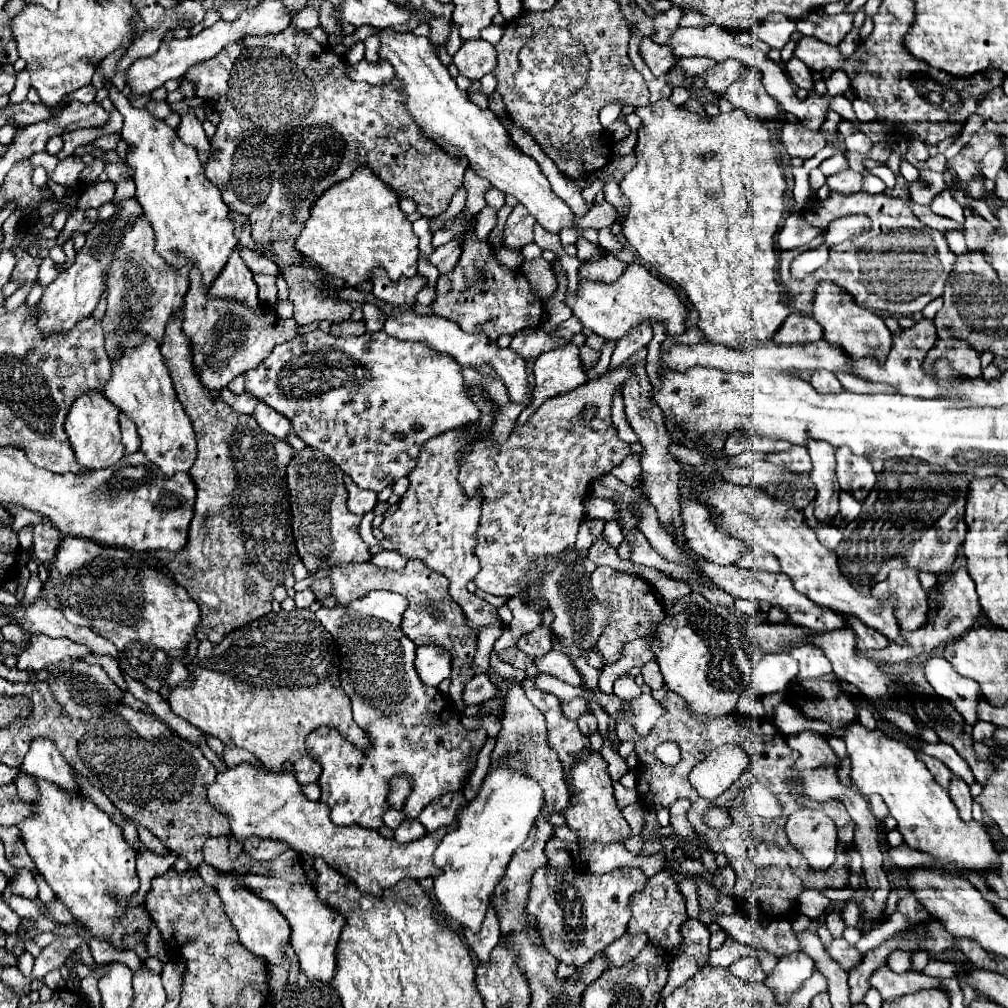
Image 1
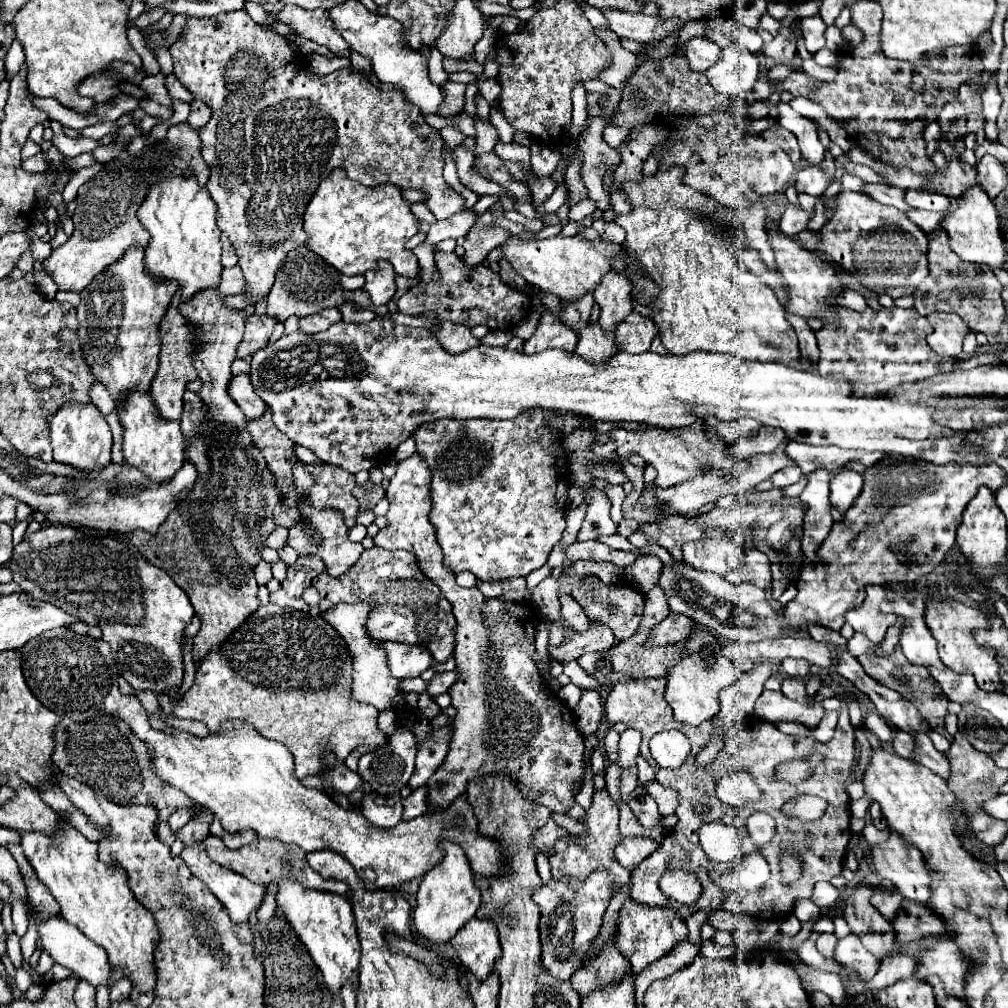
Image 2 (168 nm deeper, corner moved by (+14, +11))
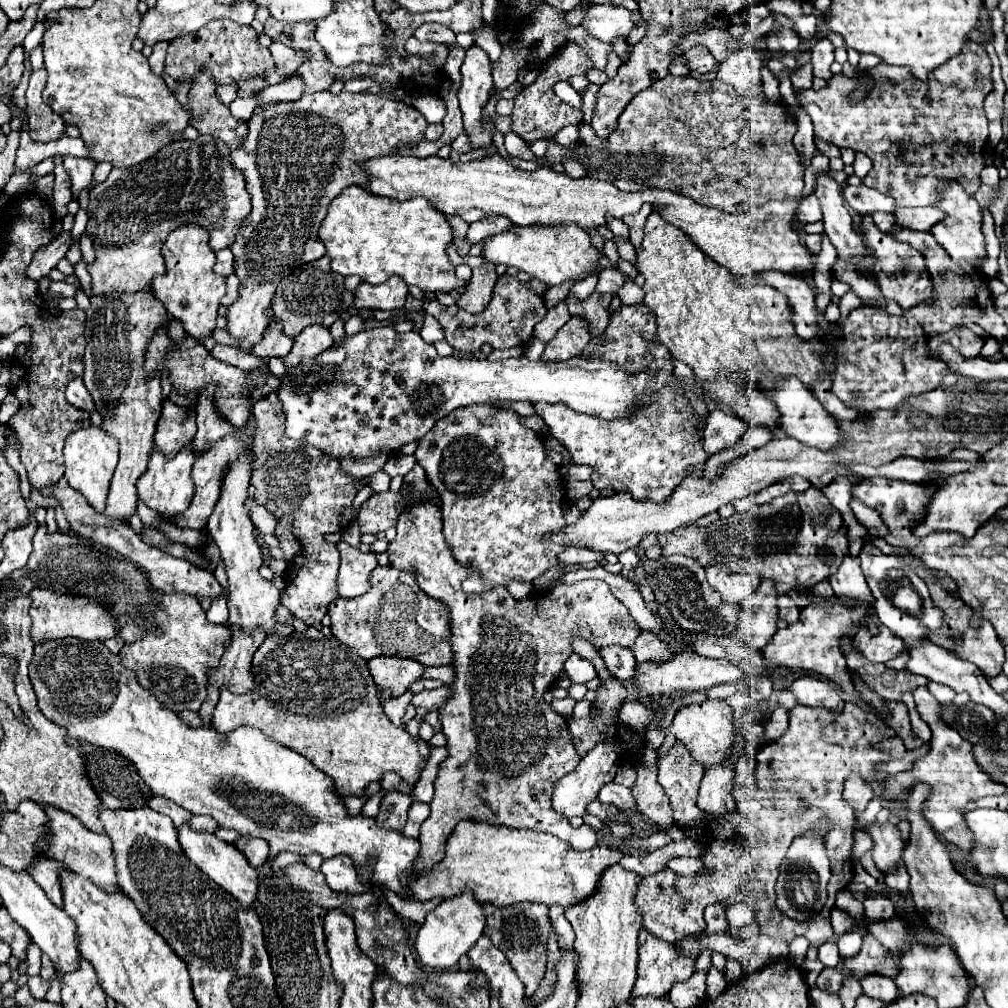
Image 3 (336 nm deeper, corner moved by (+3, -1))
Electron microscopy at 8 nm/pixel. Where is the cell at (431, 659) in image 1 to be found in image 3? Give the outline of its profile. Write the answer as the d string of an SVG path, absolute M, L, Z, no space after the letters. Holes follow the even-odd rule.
M375 657L367 663L375 685L379 687L379 691L391 691L393 697L399 697L407 691L407 687L423 677L423 665L413 661L413 659L405 659L405 657Z

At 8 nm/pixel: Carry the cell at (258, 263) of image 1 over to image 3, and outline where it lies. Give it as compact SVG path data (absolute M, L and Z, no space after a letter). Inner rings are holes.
M223 249L223 251L219 251L219 253L215 253L217 255L217 263L215 263L215 273L217 275L231 275L231 273L235 273L233 271L233 253L229 251L229 249Z

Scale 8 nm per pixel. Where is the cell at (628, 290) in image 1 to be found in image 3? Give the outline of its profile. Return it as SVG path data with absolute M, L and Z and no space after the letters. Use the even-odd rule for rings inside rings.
M533 223L525 227L513 227L507 233L493 235L481 243L481 257L491 263L503 263L507 267L517 267L519 271L529 273L535 279L541 279L547 285L559 285L567 279L585 279L591 275L591 269L597 267L601 253L593 249L591 239L585 229L575 227L573 223L561 225L543 225Z

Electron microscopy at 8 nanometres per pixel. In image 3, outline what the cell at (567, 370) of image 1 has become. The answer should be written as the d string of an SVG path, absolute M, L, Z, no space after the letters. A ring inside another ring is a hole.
M573 315L557 335L547 343L541 359L543 361L565 361L575 357L587 343L589 343L589 329L587 321L579 315Z

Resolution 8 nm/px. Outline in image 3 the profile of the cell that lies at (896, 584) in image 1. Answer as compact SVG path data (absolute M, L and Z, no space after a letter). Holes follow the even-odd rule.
M861 625L859 633L851 641L851 645L857 651L861 651L871 663L885 663L889 659L895 659L905 647L897 635L883 629L883 625L879 625L879 627L881 627L881 633L873 637L873 635L867 635L869 631Z

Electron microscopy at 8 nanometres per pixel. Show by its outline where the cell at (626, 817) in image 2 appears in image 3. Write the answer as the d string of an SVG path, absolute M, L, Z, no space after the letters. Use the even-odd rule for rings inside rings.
M697 857L673 858L667 866L678 875L695 875L704 867L702 860Z

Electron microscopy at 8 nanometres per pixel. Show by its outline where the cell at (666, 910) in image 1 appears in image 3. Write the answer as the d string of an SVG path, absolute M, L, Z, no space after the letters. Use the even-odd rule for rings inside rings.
M645 929L639 933L639 959L637 981L633 995L667 997L673 983L689 979L693 975L695 959L681 957L675 945L649 935Z

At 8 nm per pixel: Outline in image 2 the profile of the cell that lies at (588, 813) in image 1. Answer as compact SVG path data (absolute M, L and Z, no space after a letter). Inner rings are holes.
M606 789L596 791L592 797L592 805L586 809L584 819L580 821L586 827L586 833L582 835L566 835L560 837L554 845L554 855L550 857L550 867L552 867L552 877L554 873L566 873L574 875L578 879L584 879L588 873L596 869L608 869L616 877L616 885L622 887L630 879L630 871L624 869L616 859L614 859L614 849L620 839L618 831L618 803L610 797Z

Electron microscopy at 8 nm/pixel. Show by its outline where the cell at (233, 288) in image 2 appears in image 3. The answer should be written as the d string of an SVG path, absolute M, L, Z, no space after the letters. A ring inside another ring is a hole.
M229 275L229 277L225 277L225 285L227 285L227 293L223 295L221 305L227 307L227 305L231 305L239 297L239 279L235 275Z

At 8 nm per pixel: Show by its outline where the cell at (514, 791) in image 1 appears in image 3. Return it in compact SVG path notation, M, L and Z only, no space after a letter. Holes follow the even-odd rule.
M465 891L459 897L445 899L437 909L433 909L425 923L419 927L417 941L415 941L415 951L419 955L419 963L427 969L451 969L453 965L459 963L461 955L465 955L477 939L483 935L485 927L485 913L483 907L473 899L471 891Z

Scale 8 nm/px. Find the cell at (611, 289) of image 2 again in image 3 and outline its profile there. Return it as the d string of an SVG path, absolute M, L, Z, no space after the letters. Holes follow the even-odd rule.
M615 267L601 269L601 271L599 271L597 291L599 291L599 293L617 295L617 291L623 287L623 283L625 283L625 275L623 275L619 269L615 269Z

